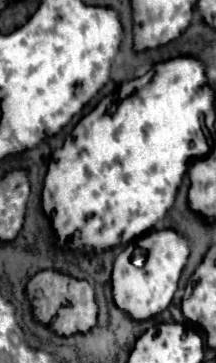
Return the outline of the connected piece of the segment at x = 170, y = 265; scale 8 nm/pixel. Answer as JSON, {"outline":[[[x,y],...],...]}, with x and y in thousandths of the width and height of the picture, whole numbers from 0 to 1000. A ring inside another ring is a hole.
{"outline":[[[736,631],[736,636],[699,636],[671,642],[662,653],[616,658],[532,713],[523,730],[523,829],[551,851],[569,851],[606,879],[690,879],[727,862],[745,862],[755,851],[773,851],[773,840],[792,835],[819,785],[829,785],[829,763],[838,747],[866,725],[884,675],[875,658],[847,653],[838,642],[801,636],[801,631]],[[634,713],[653,713],[644,725],[662,725],[653,736],[616,730],[634,725]]]}

